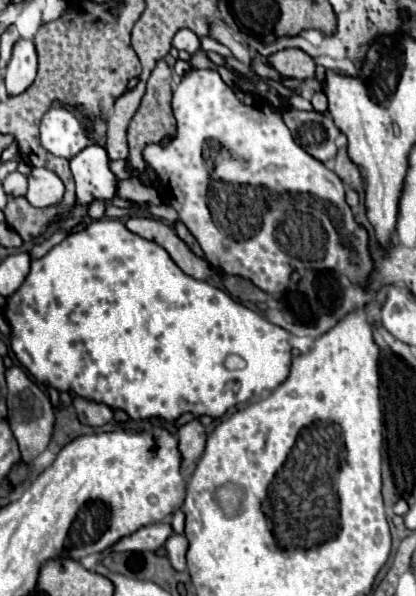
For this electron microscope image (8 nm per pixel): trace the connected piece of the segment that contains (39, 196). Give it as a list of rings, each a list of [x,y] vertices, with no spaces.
[[[32,168],[32,174],[28,176],[28,194],[26,200],[32,206],[46,208],[46,206],[56,206],[64,198],[64,184],[62,180],[46,170],[46,168]]]

